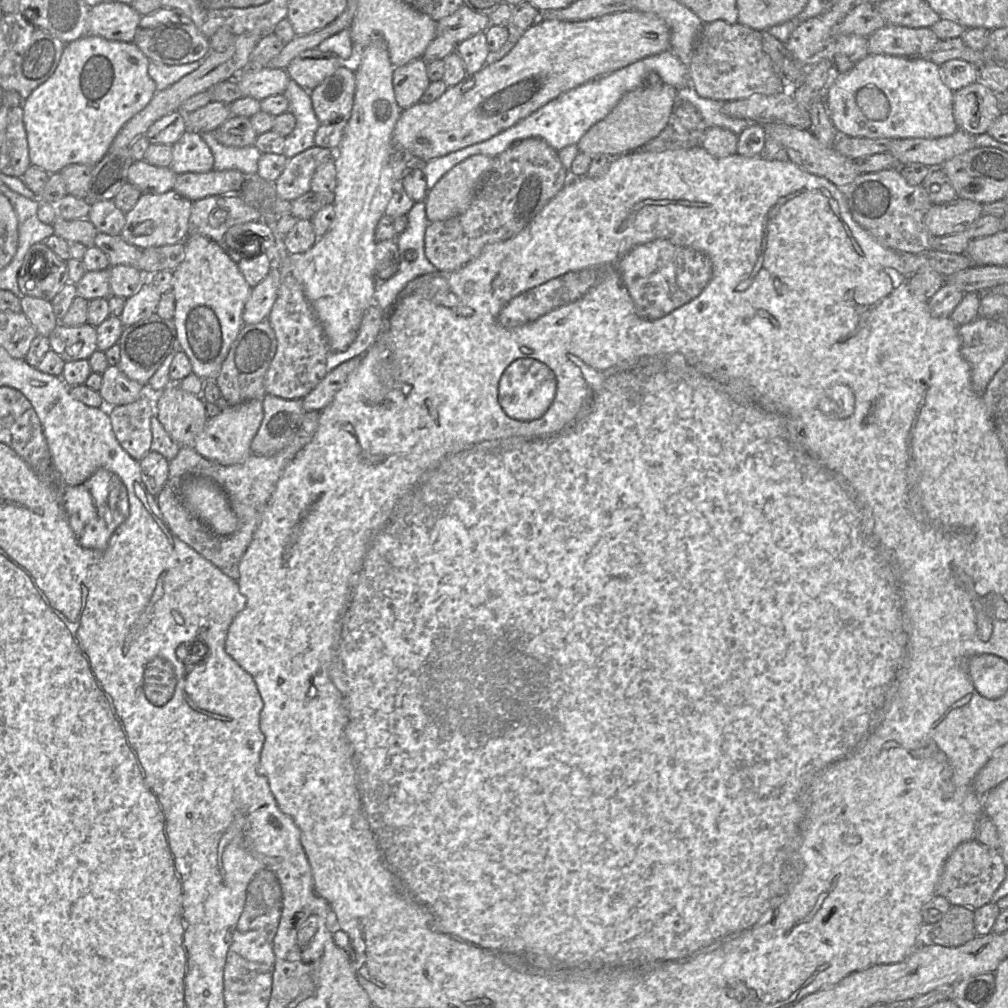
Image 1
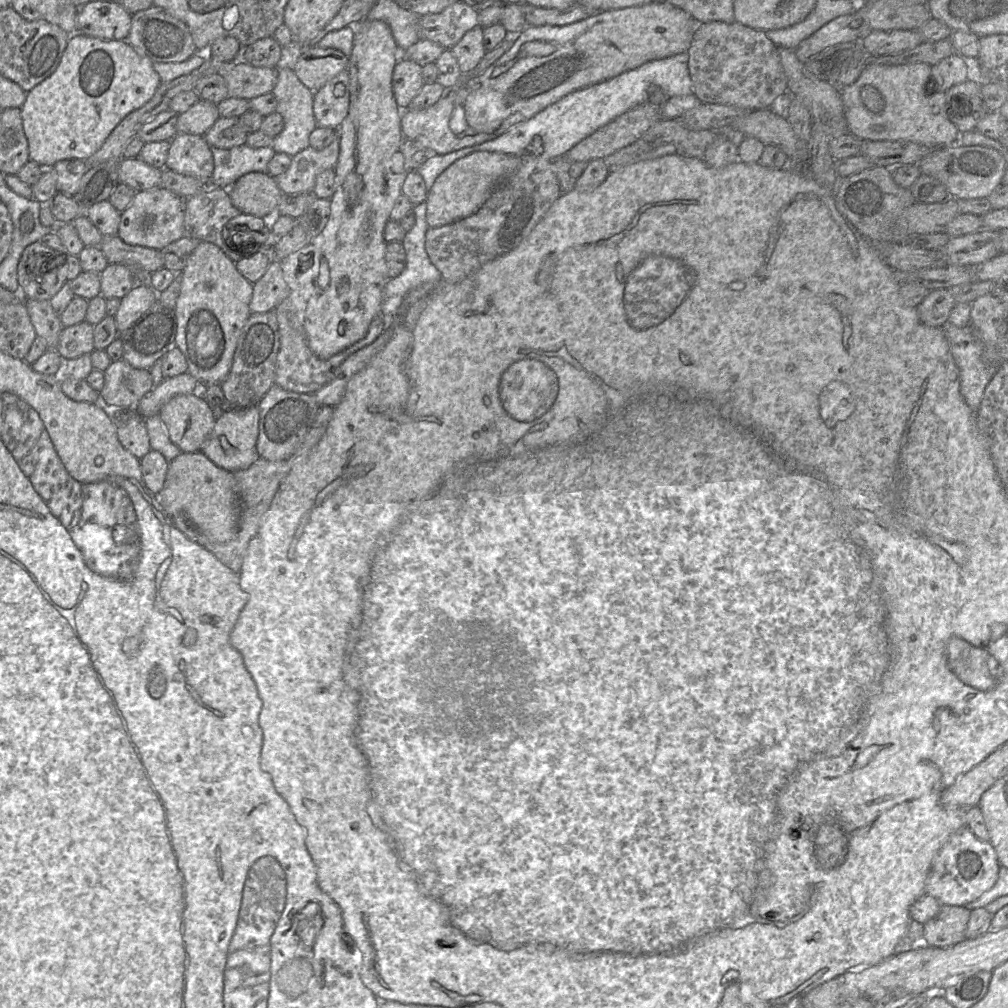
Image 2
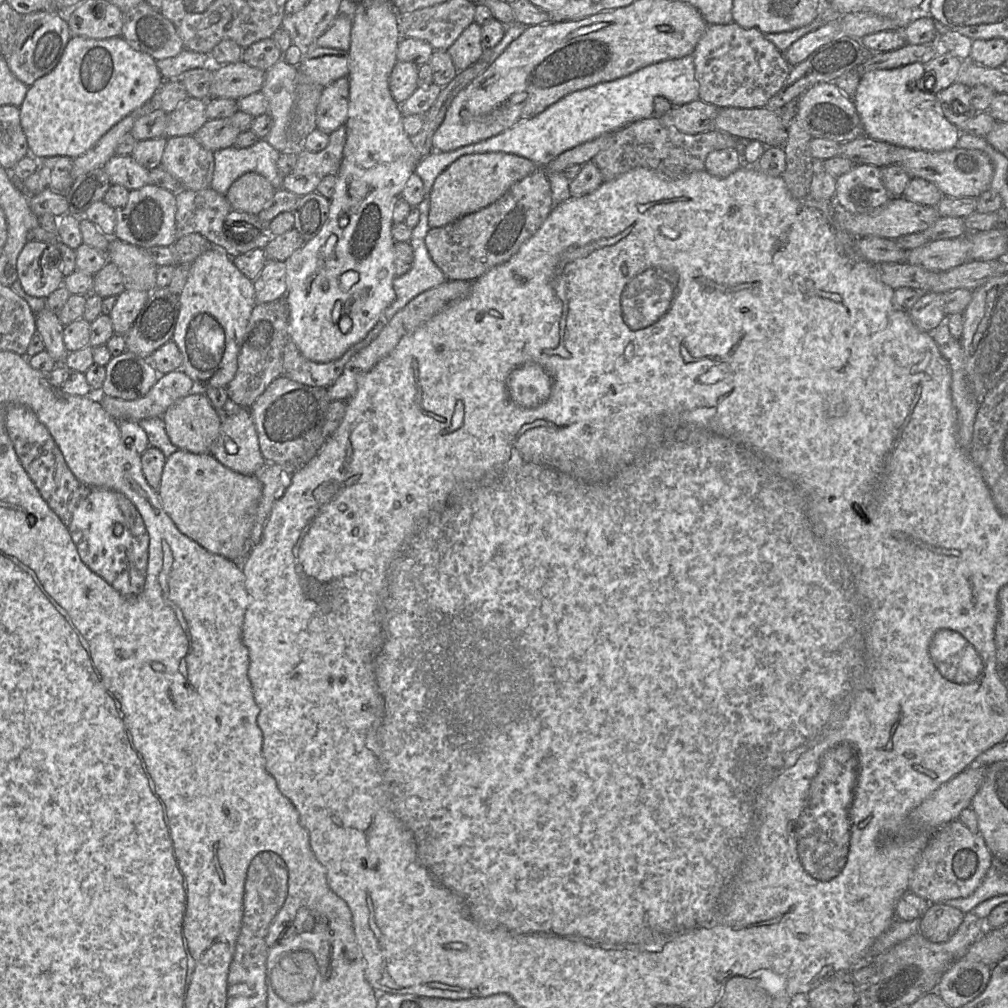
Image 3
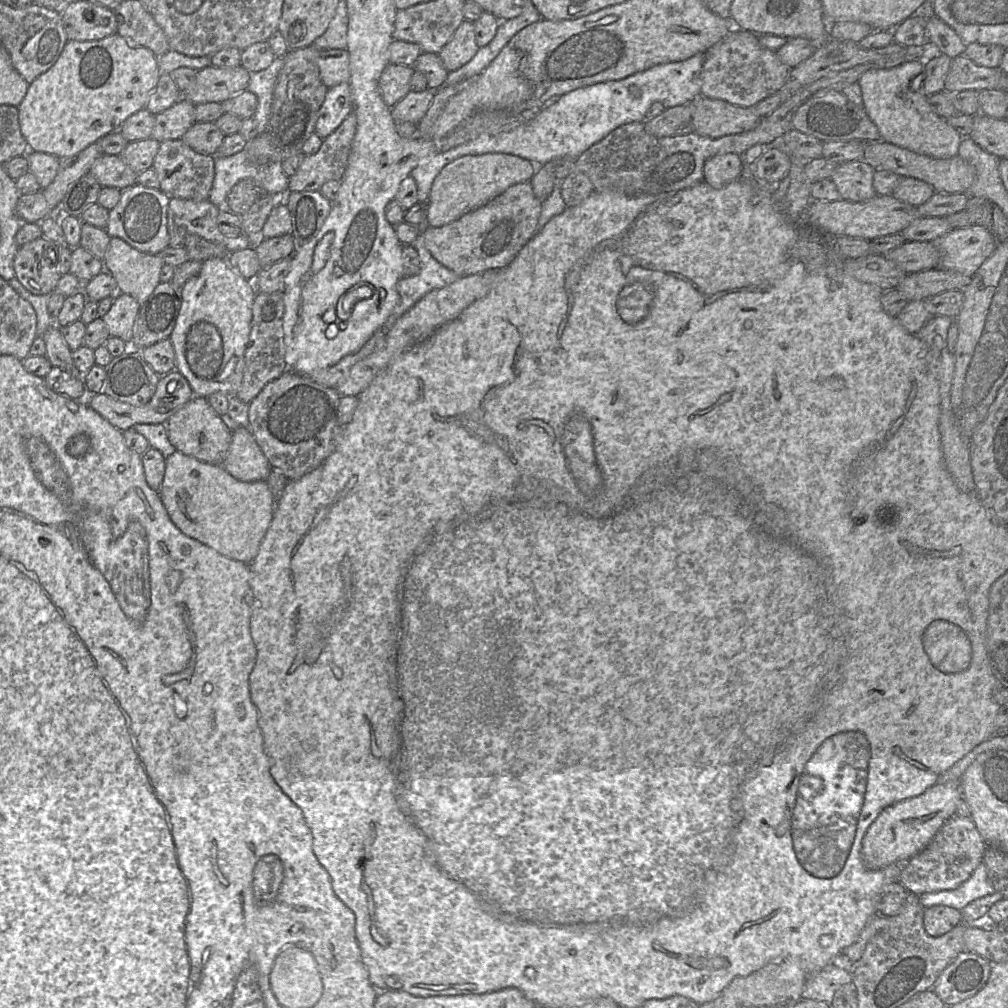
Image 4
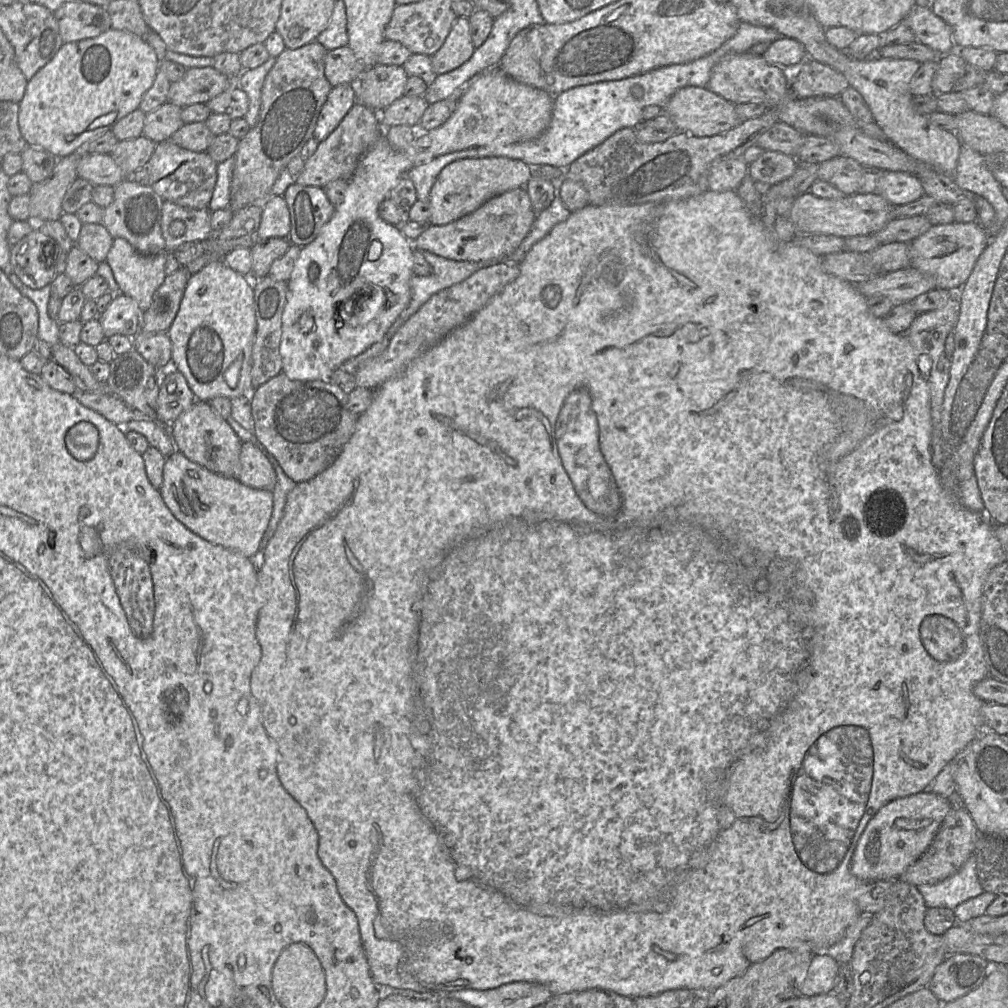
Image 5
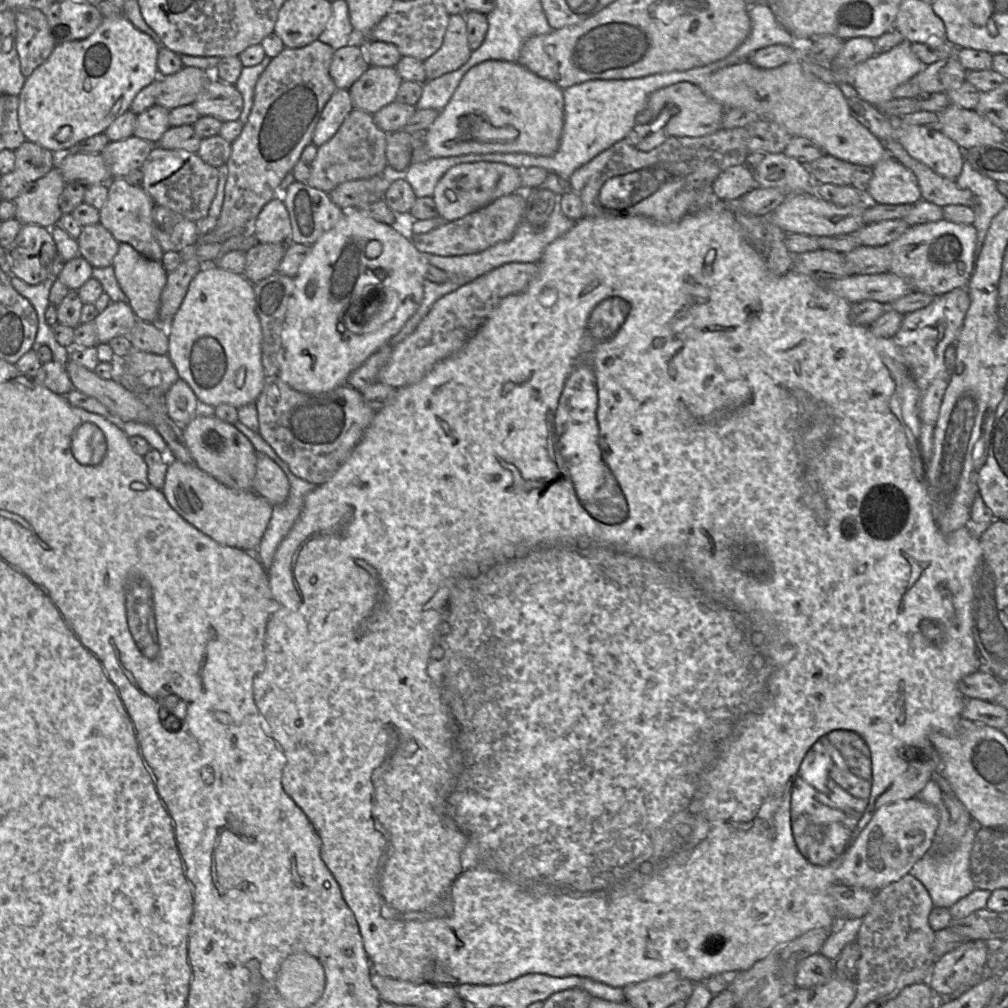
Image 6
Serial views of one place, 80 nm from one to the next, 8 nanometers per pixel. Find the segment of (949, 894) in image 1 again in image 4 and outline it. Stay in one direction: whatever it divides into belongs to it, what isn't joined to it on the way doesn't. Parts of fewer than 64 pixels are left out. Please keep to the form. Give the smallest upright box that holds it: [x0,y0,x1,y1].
[899,815,986,897]

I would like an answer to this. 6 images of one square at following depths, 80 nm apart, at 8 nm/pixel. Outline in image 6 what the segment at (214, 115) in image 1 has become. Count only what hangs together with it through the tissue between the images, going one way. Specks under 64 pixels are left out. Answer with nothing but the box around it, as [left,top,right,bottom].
[133,105,169,145]

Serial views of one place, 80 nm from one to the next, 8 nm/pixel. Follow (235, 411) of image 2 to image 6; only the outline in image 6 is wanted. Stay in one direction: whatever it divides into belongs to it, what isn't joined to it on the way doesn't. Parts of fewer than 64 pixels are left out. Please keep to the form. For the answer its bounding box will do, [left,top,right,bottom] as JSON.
[253,452,290,506]

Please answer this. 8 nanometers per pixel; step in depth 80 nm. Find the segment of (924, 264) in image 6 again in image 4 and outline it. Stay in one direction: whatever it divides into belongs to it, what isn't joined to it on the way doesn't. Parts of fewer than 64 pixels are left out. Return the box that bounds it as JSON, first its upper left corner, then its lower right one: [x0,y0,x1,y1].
[933,223,998,276]

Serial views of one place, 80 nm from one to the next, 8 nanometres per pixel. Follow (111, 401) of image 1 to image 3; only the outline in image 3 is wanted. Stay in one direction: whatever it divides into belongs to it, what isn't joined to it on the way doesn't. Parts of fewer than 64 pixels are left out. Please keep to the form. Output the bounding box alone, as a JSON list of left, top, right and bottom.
[98,351,160,400]

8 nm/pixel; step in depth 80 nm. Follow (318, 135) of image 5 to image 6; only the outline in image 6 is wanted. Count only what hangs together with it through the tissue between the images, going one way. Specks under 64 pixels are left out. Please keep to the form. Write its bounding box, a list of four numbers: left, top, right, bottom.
[312,89,354,147]

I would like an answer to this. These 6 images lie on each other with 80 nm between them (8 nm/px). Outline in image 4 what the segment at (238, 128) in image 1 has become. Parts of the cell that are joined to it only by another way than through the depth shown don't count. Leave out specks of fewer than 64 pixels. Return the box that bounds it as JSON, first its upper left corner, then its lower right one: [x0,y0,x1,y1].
[181,122,225,156]

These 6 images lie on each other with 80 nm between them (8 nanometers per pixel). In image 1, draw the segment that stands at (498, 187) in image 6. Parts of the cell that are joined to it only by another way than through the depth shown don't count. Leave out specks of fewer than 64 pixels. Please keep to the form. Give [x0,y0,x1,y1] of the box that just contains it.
[425,155,493,221]

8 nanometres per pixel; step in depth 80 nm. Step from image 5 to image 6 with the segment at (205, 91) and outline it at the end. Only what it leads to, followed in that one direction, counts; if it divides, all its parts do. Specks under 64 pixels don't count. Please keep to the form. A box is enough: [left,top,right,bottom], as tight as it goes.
[156,67,211,110]

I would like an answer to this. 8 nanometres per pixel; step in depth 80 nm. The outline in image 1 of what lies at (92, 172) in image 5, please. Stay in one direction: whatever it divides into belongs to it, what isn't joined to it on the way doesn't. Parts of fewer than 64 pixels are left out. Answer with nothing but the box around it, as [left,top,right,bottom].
[128,160,177,194]

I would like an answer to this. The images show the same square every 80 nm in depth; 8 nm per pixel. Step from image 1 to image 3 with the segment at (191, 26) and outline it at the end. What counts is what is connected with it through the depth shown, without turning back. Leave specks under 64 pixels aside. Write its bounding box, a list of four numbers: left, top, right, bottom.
[121,1,185,61]

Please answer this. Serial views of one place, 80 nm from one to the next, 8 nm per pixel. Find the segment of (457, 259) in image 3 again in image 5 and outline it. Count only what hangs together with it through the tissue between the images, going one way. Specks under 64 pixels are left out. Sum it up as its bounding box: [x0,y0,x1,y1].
[414,187,536,261]

